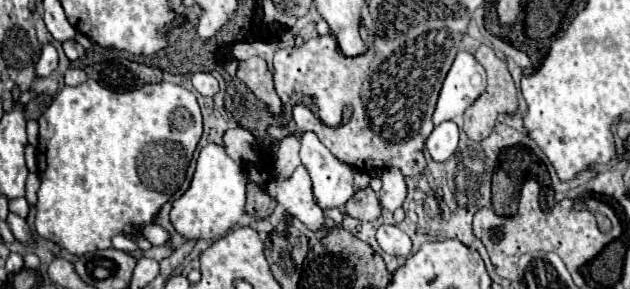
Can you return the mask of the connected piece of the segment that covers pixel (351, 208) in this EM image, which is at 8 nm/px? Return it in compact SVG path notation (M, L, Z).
M364 188L358 190L344 206L344 212L352 218L358 218L362 222L372 222L380 216L380 204L378 204L378 196L374 194L372 188Z

